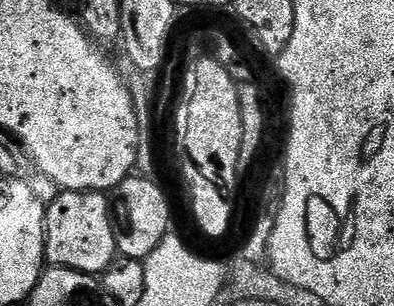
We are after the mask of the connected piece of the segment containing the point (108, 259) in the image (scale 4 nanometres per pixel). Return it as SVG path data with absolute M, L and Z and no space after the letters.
M66 189L58 192L54 201L48 202L45 211L45 260L50 266L101 275L118 256L117 230L113 224L111 201L105 193L84 193Z

